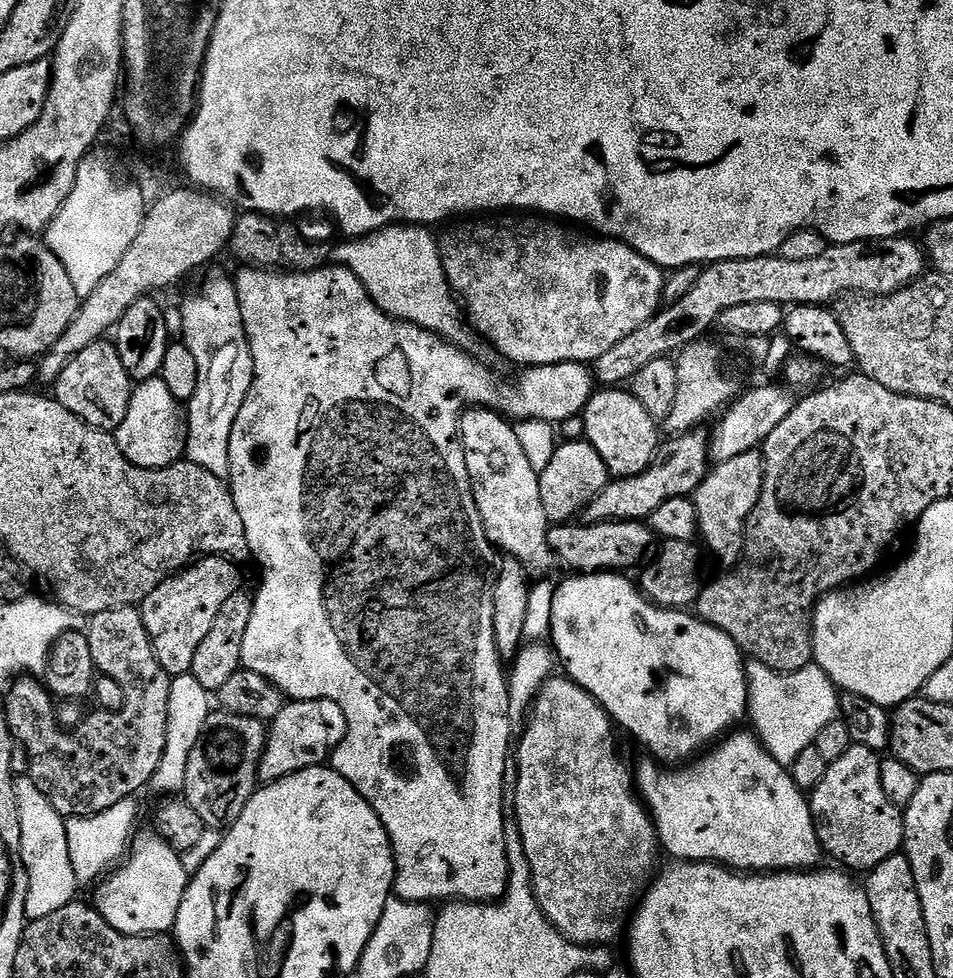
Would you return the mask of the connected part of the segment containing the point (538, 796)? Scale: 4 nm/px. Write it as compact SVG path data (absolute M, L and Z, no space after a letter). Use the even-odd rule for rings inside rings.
M553 675L537 693L524 726L520 745L514 748L514 823L520 831L524 853L532 871L536 901L548 921L567 940L581 946L611 945L611 940L619 936L621 939L634 901L643 893L657 867L656 825L634 791L633 773L630 768L628 772L623 758L616 753L617 733L611 716L585 688L578 687L567 675Z

